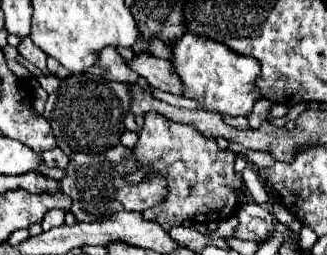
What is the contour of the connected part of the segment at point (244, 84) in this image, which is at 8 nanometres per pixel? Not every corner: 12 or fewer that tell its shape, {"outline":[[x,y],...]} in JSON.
{"outline":[[185,32],[173,66],[205,110],[245,116],[259,62]]}

